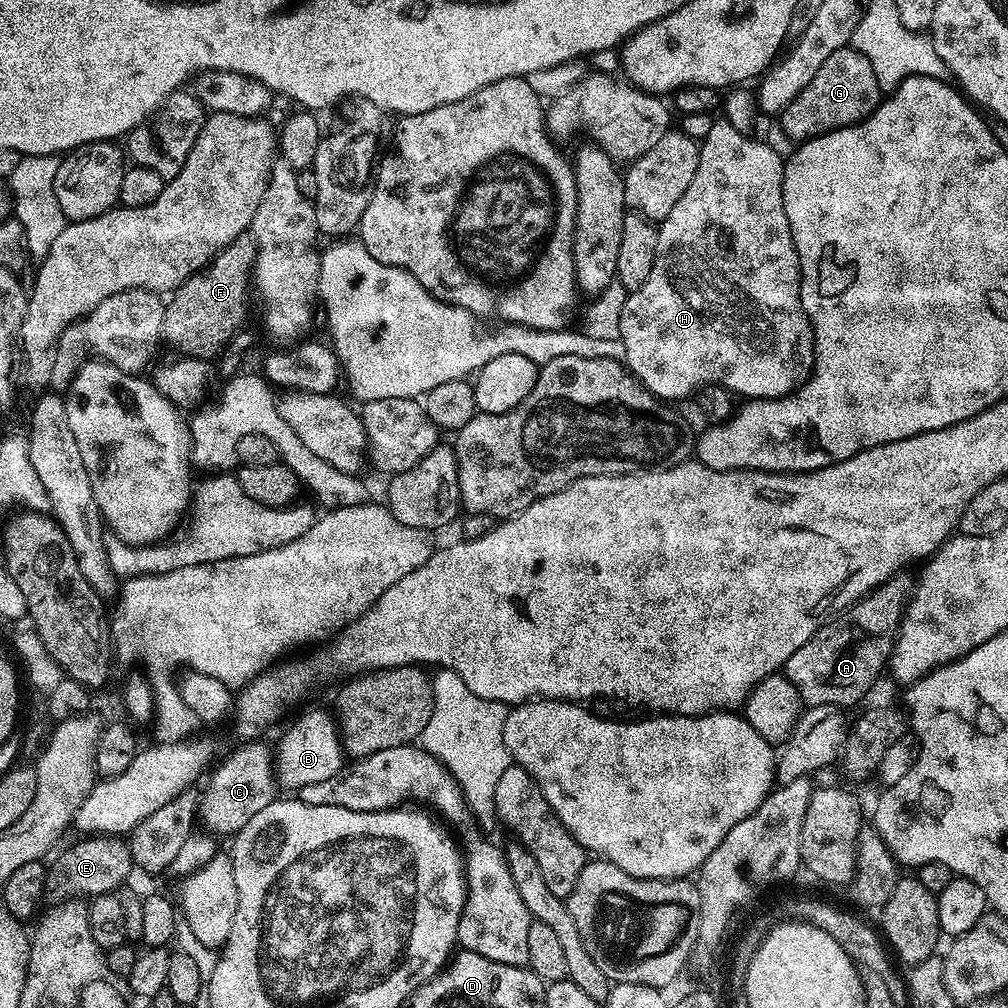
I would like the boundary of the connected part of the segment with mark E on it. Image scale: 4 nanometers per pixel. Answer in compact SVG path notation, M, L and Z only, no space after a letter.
M93 836L80 838L77 844L72 844L56 861L48 872L46 892L49 897L57 896L57 901L66 900L87 901L94 896L115 893L128 880L128 875L134 872L132 852L128 848L127 839L118 836Z

